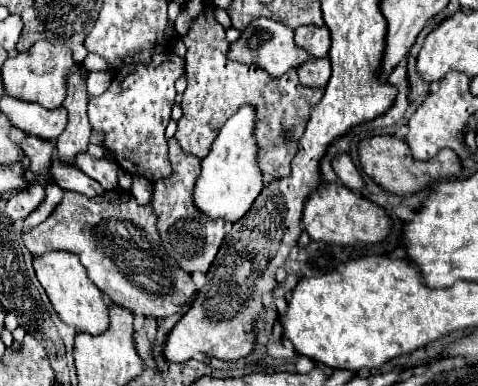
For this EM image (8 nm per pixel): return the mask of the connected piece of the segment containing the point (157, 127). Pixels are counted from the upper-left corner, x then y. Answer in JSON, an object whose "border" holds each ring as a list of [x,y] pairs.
{"border":[[[157,53],[151,61],[151,65],[125,65],[111,81],[111,87],[89,101],[89,121],[93,131],[103,135],[103,143],[107,151],[111,151],[111,157],[119,163],[121,169],[125,169],[131,175],[141,175],[149,179],[151,183],[169,177],[171,175],[171,163],[167,157],[167,139],[165,139],[165,127],[171,121],[171,107],[175,103],[175,81],[185,73],[185,61],[177,57],[175,53]]]}

